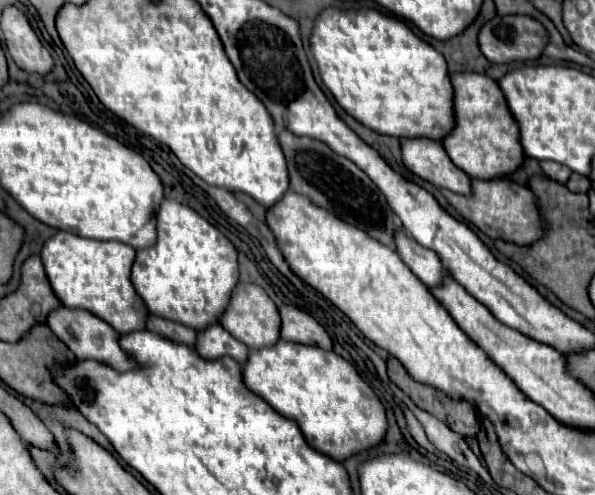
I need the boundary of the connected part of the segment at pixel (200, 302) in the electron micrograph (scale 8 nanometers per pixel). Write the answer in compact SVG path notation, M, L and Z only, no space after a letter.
M164 199L158 209L158 243L156 247L140 249L132 267L132 283L138 295L144 299L148 311L152 315L166 315L176 323L186 323L186 327L194 327L196 331L204 331L206 327L220 321L230 303L230 295L238 285L238 279L240 271L236 247L190 207L180 205L172 199Z

